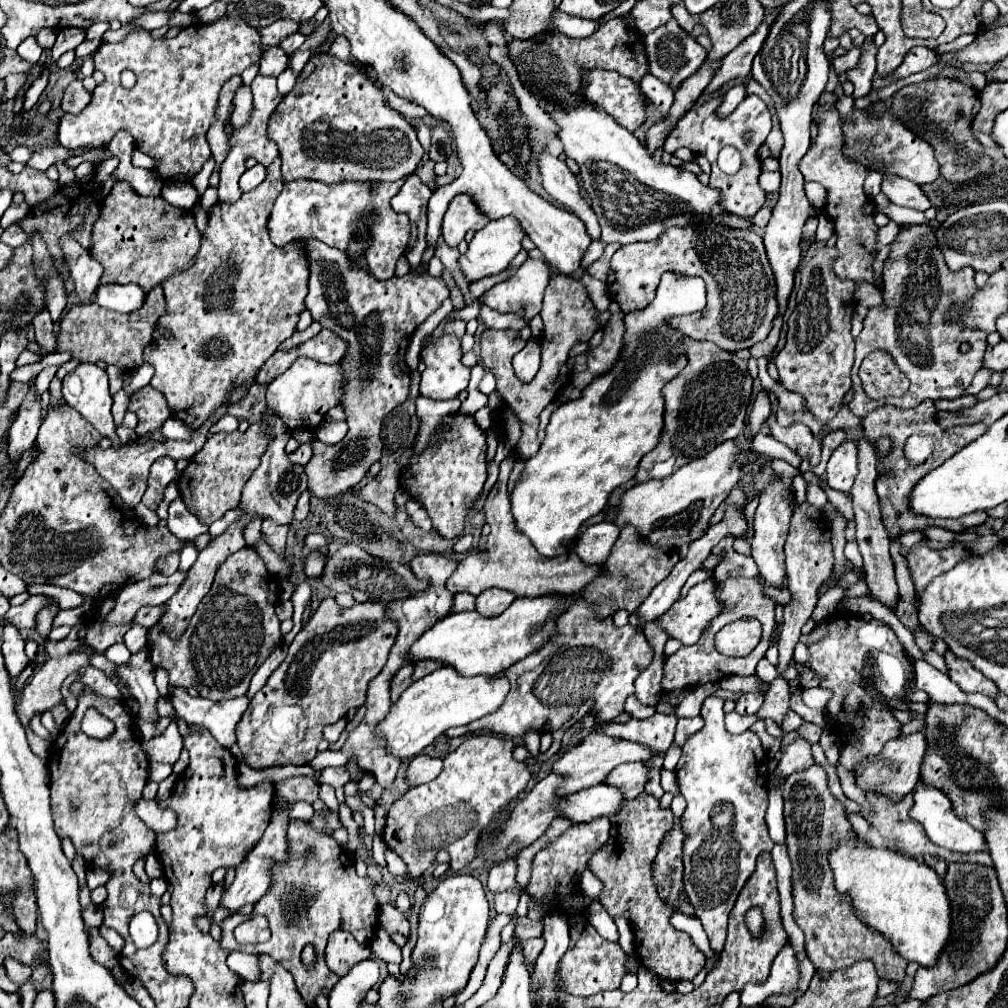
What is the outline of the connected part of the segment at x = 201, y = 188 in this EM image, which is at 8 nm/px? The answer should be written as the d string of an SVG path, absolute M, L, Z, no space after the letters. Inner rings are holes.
M211 156L211 159L204 164L200 173L191 180L192 185L196 188L200 196L202 196L209 187L209 177L213 168L215 168L215 160L213 159L213 156Z

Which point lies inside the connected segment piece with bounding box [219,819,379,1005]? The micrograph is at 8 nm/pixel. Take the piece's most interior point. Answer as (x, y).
(308, 902)

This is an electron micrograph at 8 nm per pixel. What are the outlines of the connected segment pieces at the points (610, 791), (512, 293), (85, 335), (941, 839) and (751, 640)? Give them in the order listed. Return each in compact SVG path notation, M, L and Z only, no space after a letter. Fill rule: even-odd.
M601 783L597 787L589 787L585 791L569 795L569 799L561 801L561 817L571 819L573 823L585 823L597 817L615 815L625 805L625 793L613 785Z
M527 259L513 277L493 285L479 299L501 313L517 313L525 321L541 311L543 291L549 281L549 267L543 261Z
M155 287L147 293L143 307L133 313L115 313L99 307L97 303L79 303L67 309L59 319L57 331L57 351L53 353L71 353L71 359L89 361L89 363L107 363L119 367L123 373L131 373L131 369L141 367L143 349L149 345L153 337L153 327L157 319L165 313L165 297L163 289Z
M919 781L917 787L913 789L913 793L915 793L915 803L913 803L913 809L911 809L911 817L925 827L927 837L935 845L945 847L949 851L957 851L957 853L979 853L979 851L985 849L983 831L977 831L973 825L965 823L965 819L957 817L953 807L951 807L951 801L947 799L947 795L943 791L935 789L935 787L927 787Z
M755 618L739 619L725 625L715 639L715 647L723 655L749 655L761 639L761 623Z

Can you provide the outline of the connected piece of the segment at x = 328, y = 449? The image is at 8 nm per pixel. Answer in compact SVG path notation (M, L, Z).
M305 237L297 241L297 245L301 245L309 263L309 293L305 297L305 307L315 321L349 343L349 351L339 361L345 379L341 407L347 415L349 431L337 445L313 439L313 459L305 465L309 491L317 497L329 497L359 485L369 467L381 459L383 419L409 395L411 379L405 363L409 339L413 331L441 307L451 291L443 279L419 273L379 281L357 267L345 251L329 247L313 237Z

